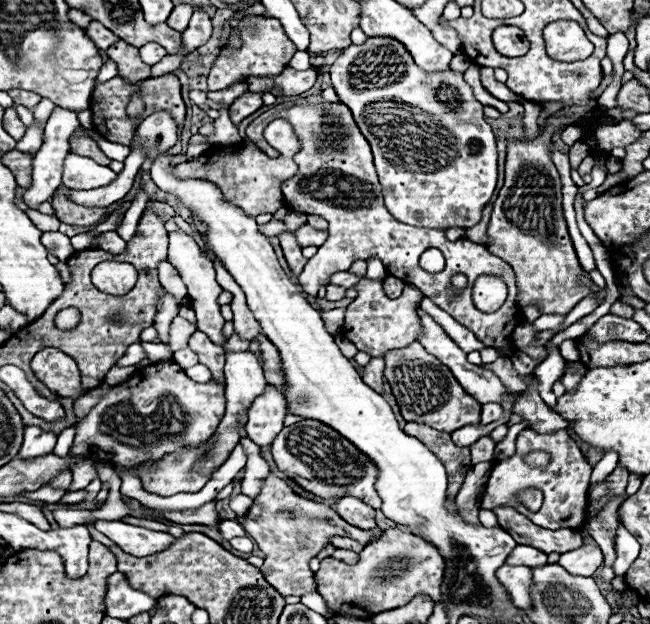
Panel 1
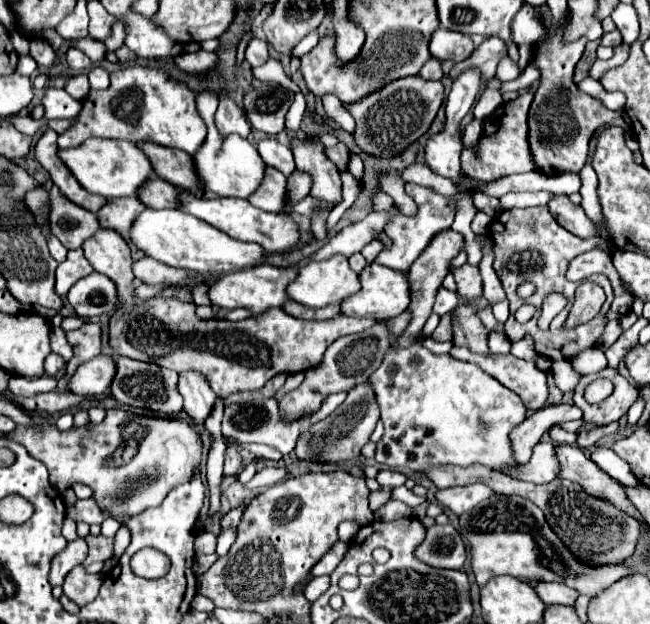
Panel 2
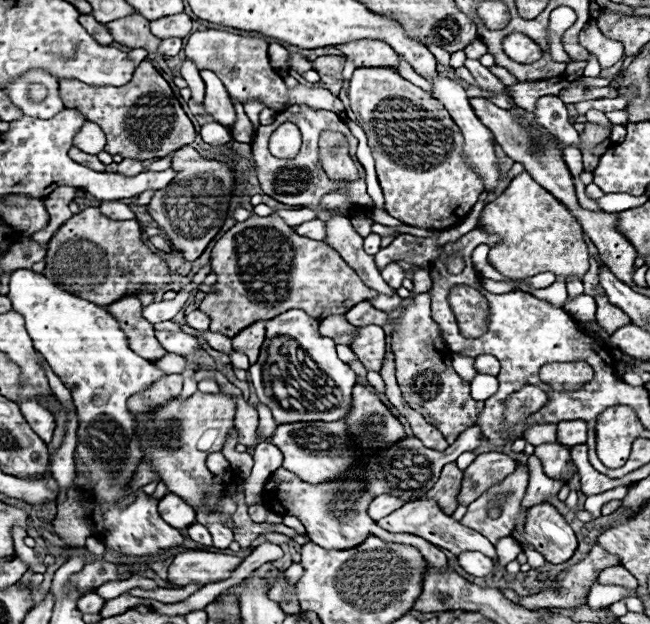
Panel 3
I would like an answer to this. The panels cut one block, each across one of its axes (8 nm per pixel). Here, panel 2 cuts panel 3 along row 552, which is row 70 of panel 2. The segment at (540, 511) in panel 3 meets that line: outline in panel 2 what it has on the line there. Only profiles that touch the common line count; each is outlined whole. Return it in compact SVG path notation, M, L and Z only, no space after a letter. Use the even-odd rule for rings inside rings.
M566 14L558 26L558 34L548 42L544 42L546 38L542 38L536 44L538 48L534 50L534 58L530 62L538 66L542 72L540 88L534 94L534 102L528 114L530 146L532 146L532 156L536 158L536 170L548 176L562 174L562 172L580 172L588 158L588 142L598 128L602 126L618 126L622 130L632 128L632 122L624 112L608 110L598 98L580 92L572 82L572 72L584 52L586 38L576 40L572 44L562 42L564 22L566 22Z

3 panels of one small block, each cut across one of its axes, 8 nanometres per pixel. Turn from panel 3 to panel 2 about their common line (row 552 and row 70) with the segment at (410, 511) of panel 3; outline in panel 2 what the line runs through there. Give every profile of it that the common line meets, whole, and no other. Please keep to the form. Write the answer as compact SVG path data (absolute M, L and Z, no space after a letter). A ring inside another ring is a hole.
M486 38L478 48L476 48L476 54L472 54L472 58L468 58L468 62L460 62L452 68L450 72L450 78L454 80L456 74L460 74L460 70L464 66L480 66L480 70L484 70L484 82L494 78L496 74L496 66L502 58L508 56L508 46L504 40L500 38Z

